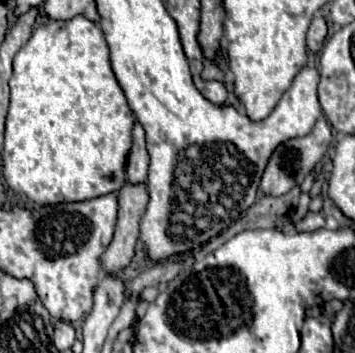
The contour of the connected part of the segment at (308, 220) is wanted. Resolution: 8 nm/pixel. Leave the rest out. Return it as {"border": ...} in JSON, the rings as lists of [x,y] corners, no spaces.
{"border":[[[307,210],[307,214],[295,224],[295,228],[297,228],[299,232],[305,232],[305,230],[319,230],[319,228],[323,228],[323,226],[325,226],[323,214],[321,214],[321,212],[311,212],[311,210]]]}

